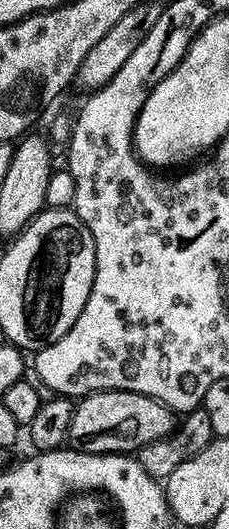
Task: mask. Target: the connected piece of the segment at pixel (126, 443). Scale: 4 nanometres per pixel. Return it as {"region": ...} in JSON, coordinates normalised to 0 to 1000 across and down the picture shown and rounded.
{"region":[[[432,737],[328,762],[293,841],[380,858],[576,858],[611,845],[721,828],[760,811],[760,783],[655,749],[546,737]]]}

